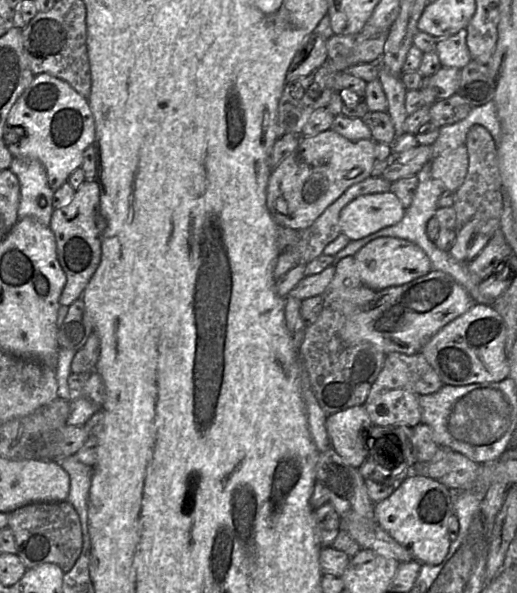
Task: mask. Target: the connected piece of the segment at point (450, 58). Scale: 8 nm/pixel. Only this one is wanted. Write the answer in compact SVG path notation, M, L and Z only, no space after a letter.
M467 29L437 41L436 52L442 66L462 69L467 66L472 58L467 46Z

